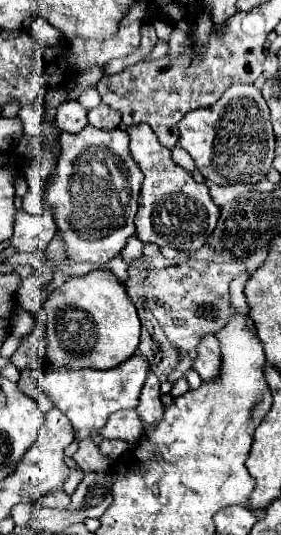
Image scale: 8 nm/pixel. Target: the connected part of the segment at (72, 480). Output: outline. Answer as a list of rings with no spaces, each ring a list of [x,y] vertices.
[[[65,457],[64,462],[69,467],[70,474],[64,482],[63,489],[69,496],[71,496],[74,493],[76,487],[82,481],[84,477],[84,471],[76,466],[76,462],[71,457]]]

